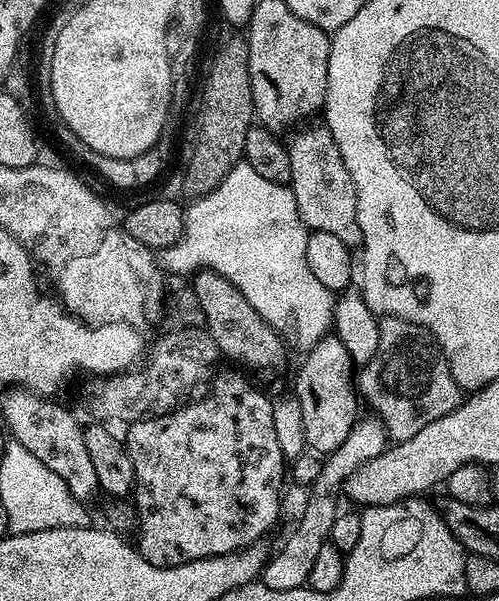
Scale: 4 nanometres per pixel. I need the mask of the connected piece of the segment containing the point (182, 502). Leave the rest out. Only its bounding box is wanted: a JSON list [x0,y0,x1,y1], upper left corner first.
[124,375,288,567]

